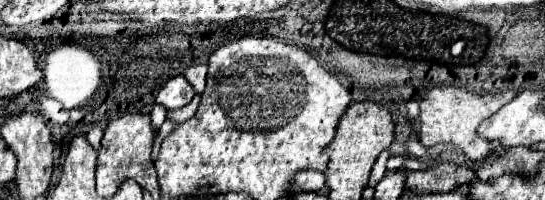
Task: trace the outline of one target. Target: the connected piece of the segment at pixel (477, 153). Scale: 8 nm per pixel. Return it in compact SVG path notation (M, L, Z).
M437 86L429 90L421 100L421 144L425 148L431 148L439 142L451 142L457 144L471 160L479 162L483 156L489 154L491 142L487 138L481 138L477 128L483 120L487 120L495 110L499 110L503 104L513 100L517 96L517 90L501 92L501 94L471 94L463 88L455 86Z

